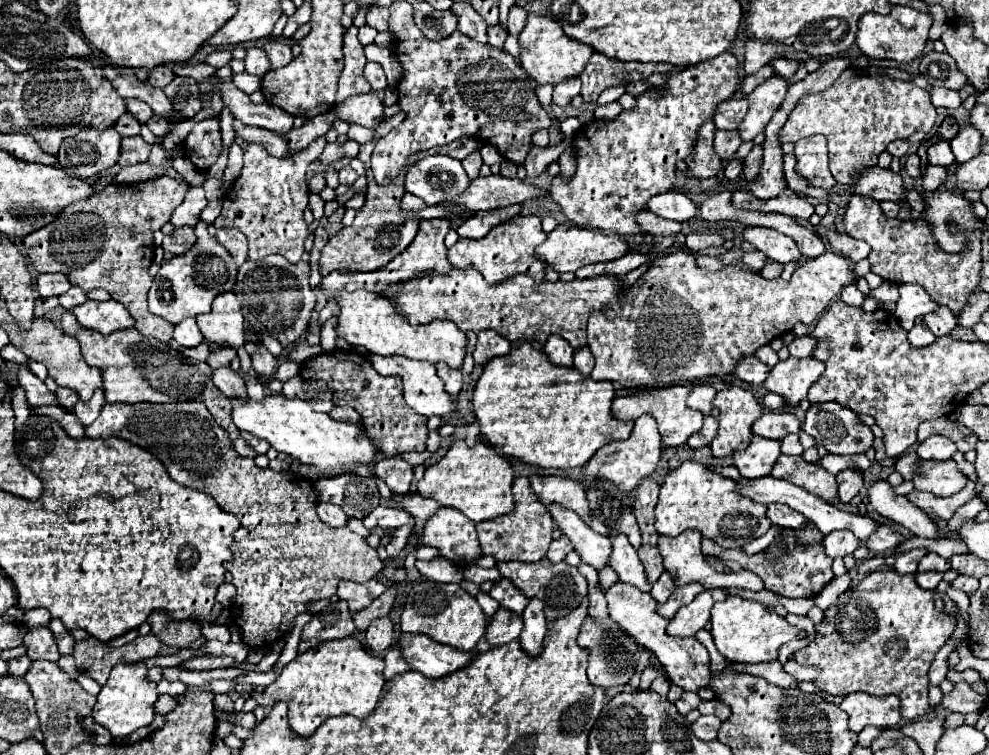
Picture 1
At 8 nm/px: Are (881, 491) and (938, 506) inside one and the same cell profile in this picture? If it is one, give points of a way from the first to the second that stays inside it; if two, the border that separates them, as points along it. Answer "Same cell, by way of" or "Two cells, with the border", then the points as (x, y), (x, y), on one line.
Two cells, with the border (907, 496), (916, 507), (919, 507), (935, 522)

